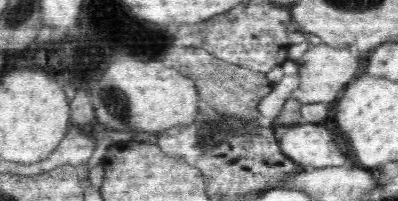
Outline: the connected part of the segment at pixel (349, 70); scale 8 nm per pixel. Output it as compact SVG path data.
M325 43L311 47L296 60L294 66L298 68L300 86L297 91L292 93L291 97L299 100L302 104L334 101L337 99L339 91L343 91L345 85L349 85L362 72L358 58L351 55L349 48L334 49Z

